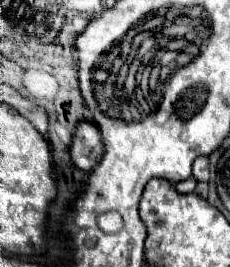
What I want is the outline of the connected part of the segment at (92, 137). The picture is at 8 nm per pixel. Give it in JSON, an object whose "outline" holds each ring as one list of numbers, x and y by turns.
{"outline":[[88,121,78,123,78,131,74,131,74,143,70,147,70,157,74,165,82,171,90,171,98,165,102,155,104,155,104,143,100,129]]}

